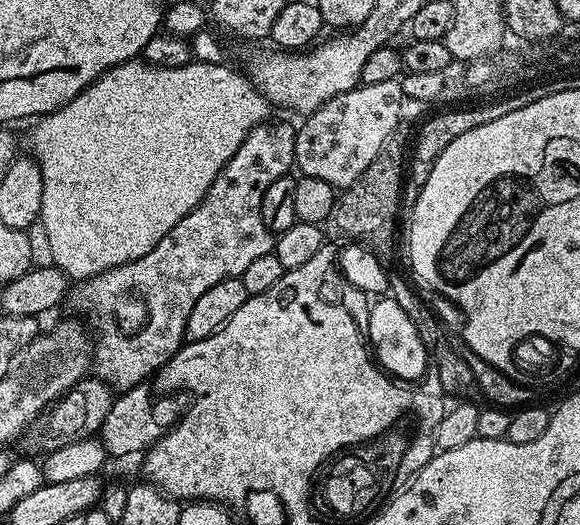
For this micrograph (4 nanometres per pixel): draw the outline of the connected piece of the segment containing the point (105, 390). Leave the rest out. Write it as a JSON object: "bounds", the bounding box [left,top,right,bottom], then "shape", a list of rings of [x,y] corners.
{"bounds":[20,377,115,457],"shape":[[[97,377],[81,379],[68,393],[64,393],[51,407],[46,408],[20,436],[20,444],[27,456],[42,457],[47,451],[64,449],[64,445],[72,445],[72,441],[89,439],[97,436],[104,425],[104,417],[108,417],[108,409],[112,409],[115,392],[110,384]]]}

